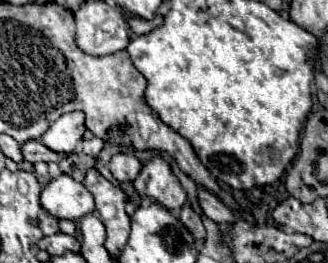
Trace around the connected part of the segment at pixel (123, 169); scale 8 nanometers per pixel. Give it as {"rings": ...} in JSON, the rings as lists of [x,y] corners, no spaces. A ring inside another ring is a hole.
{"rings":[[[115,154],[107,166],[109,166],[111,174],[115,176],[115,180],[135,180],[143,164],[135,156]]]}

